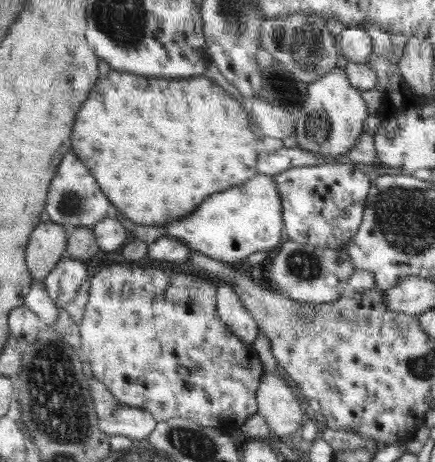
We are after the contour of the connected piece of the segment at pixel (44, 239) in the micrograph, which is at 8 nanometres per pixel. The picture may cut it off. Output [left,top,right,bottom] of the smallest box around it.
[27,219,68,281]

